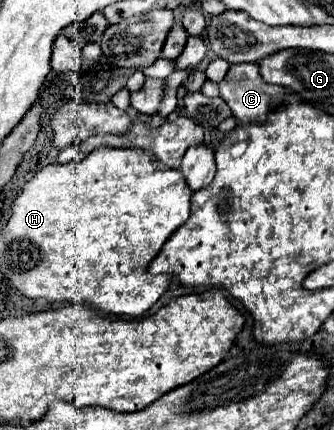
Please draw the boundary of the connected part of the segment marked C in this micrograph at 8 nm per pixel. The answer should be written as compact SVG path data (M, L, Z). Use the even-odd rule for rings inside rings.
M255 63L231 65L225 79L219 83L219 91L221 91L221 97L229 103L239 123L263 123L271 111L277 111L285 103L287 95L293 95L287 89L281 89L279 85L265 83L259 73L259 65Z

